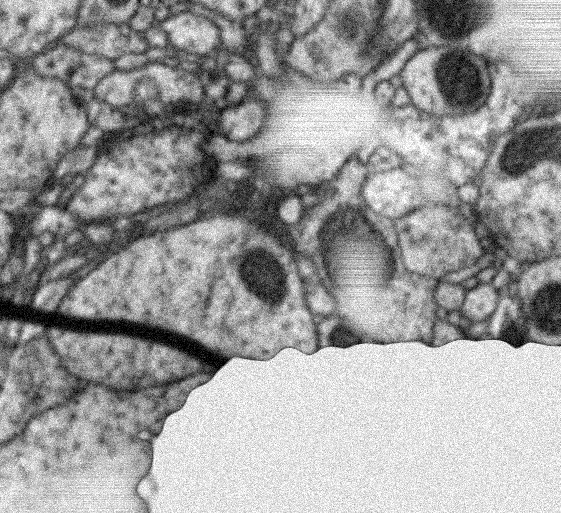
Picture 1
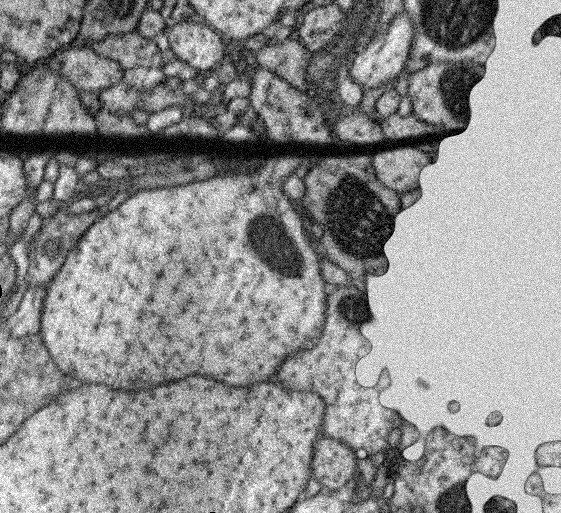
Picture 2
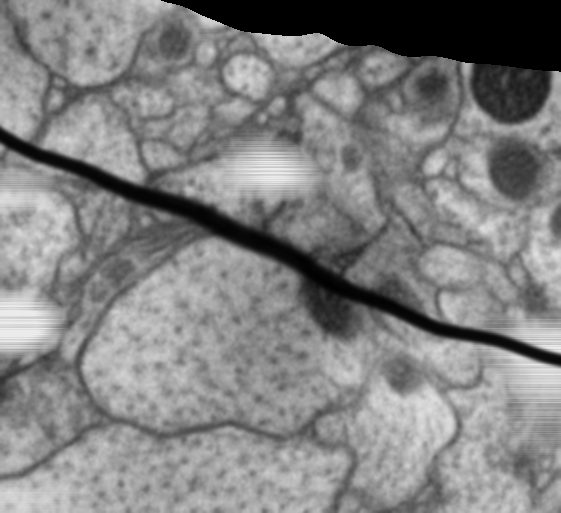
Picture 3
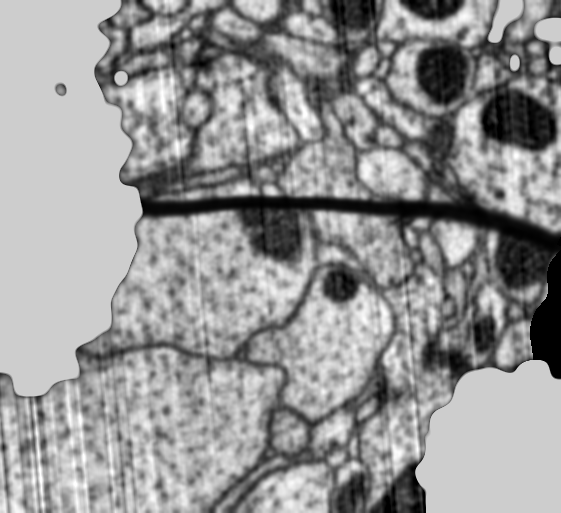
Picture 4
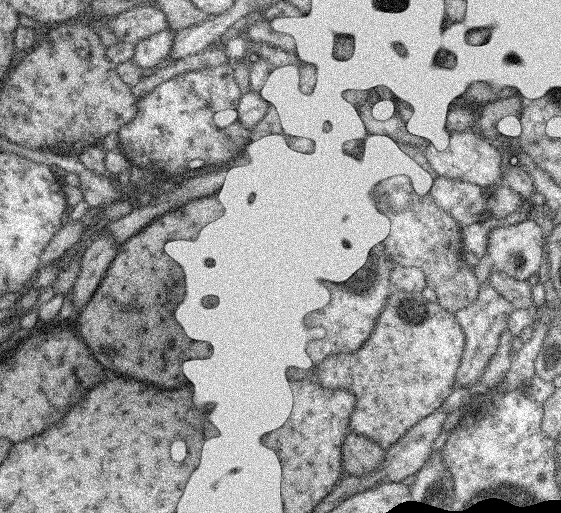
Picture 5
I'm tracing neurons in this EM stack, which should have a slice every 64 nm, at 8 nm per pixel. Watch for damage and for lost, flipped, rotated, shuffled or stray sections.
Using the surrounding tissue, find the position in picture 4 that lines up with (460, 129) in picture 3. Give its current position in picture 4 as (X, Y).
(383, 28)

